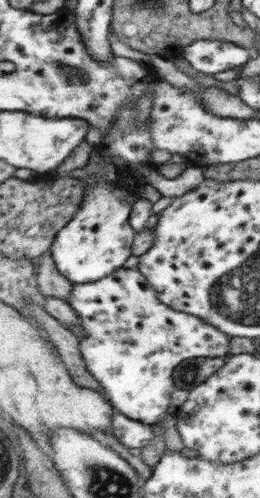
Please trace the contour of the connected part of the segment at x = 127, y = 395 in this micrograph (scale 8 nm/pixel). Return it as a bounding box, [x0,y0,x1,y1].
[68,268,232,424]

